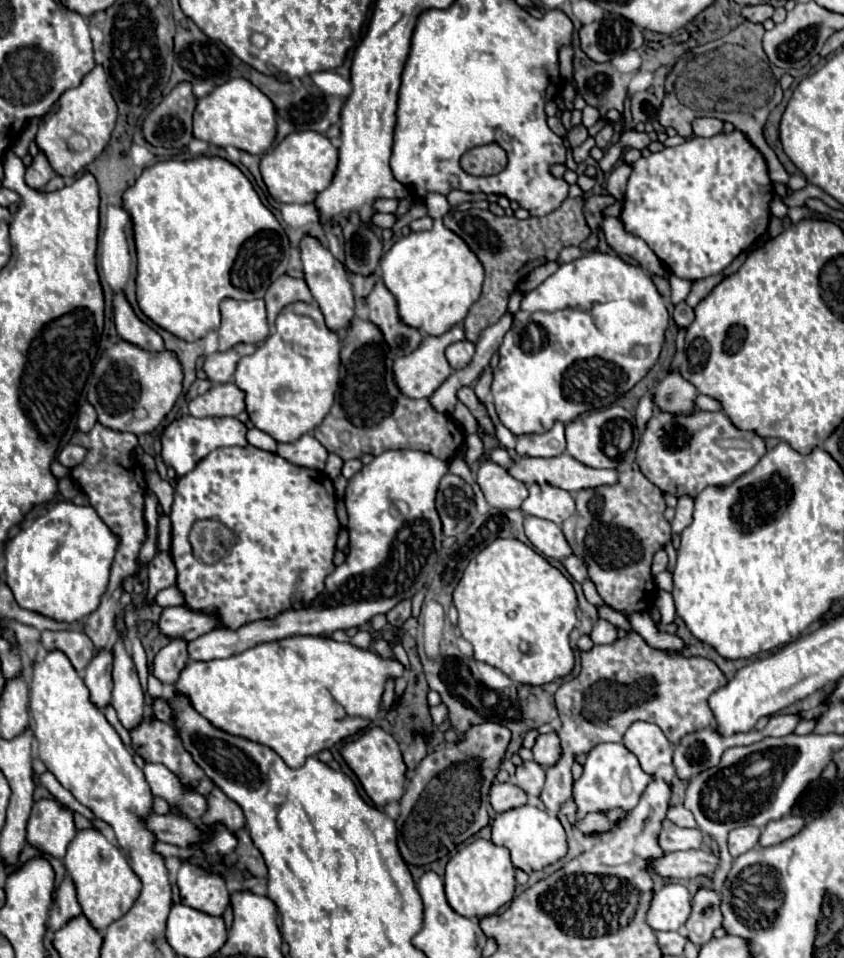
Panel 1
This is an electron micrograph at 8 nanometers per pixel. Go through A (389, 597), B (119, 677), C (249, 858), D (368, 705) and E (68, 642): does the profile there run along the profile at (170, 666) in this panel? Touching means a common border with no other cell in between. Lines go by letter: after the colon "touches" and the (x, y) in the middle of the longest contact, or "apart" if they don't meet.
A: touches (188, 651)
B: apart
C: apart
D: touches (180, 672)
E: apart

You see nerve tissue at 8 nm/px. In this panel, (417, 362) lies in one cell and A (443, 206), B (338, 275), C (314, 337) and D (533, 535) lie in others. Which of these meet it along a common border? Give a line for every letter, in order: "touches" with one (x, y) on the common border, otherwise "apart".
A: touches (443, 332)
B: apart
C: apart
D: apart

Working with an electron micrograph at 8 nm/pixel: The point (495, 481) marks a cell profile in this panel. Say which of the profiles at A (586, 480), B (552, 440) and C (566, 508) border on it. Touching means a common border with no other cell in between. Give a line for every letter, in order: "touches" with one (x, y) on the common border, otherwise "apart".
A: touches (513, 476)
B: apart
C: touches (525, 498)

